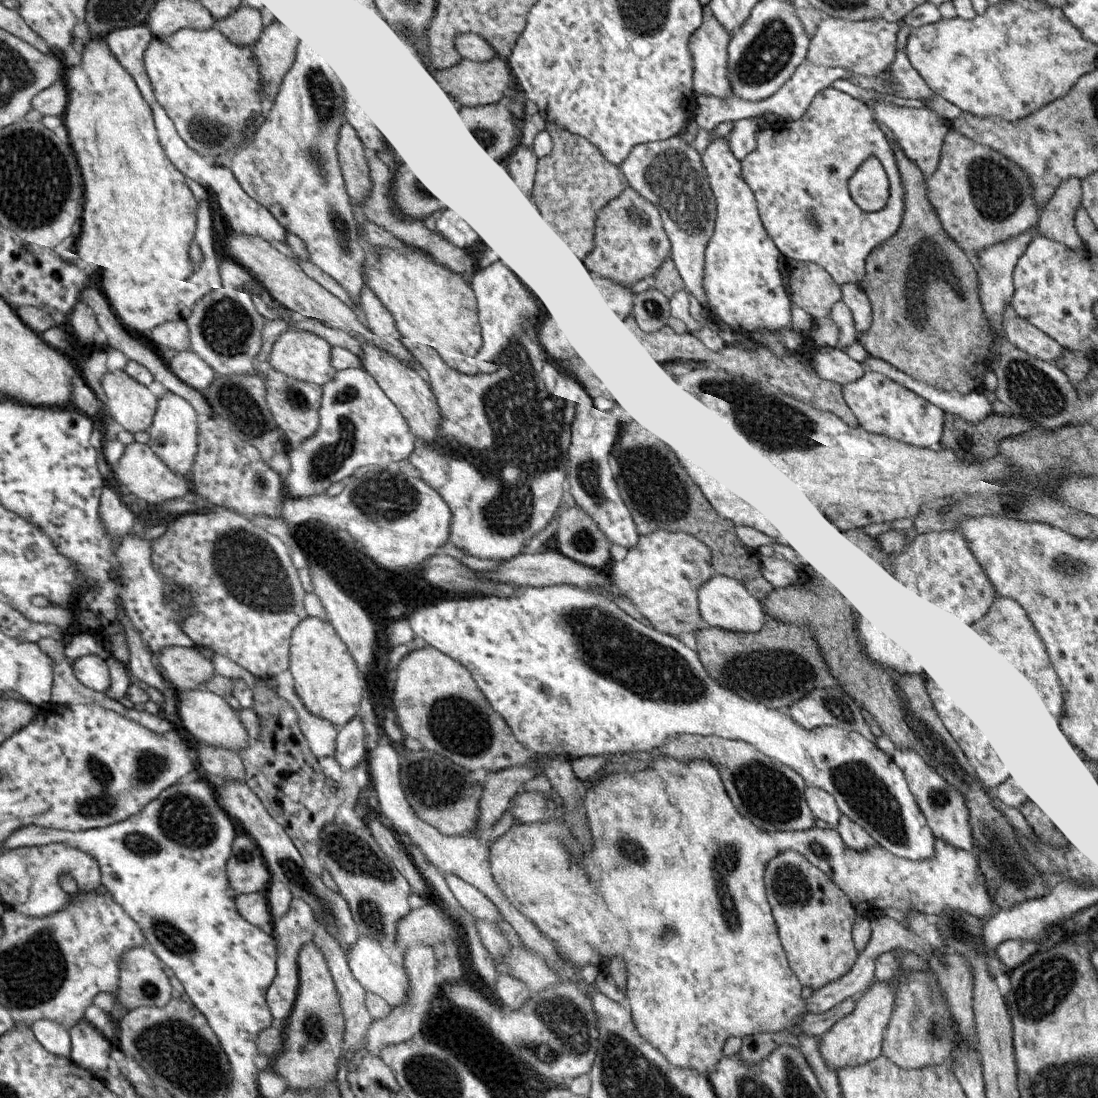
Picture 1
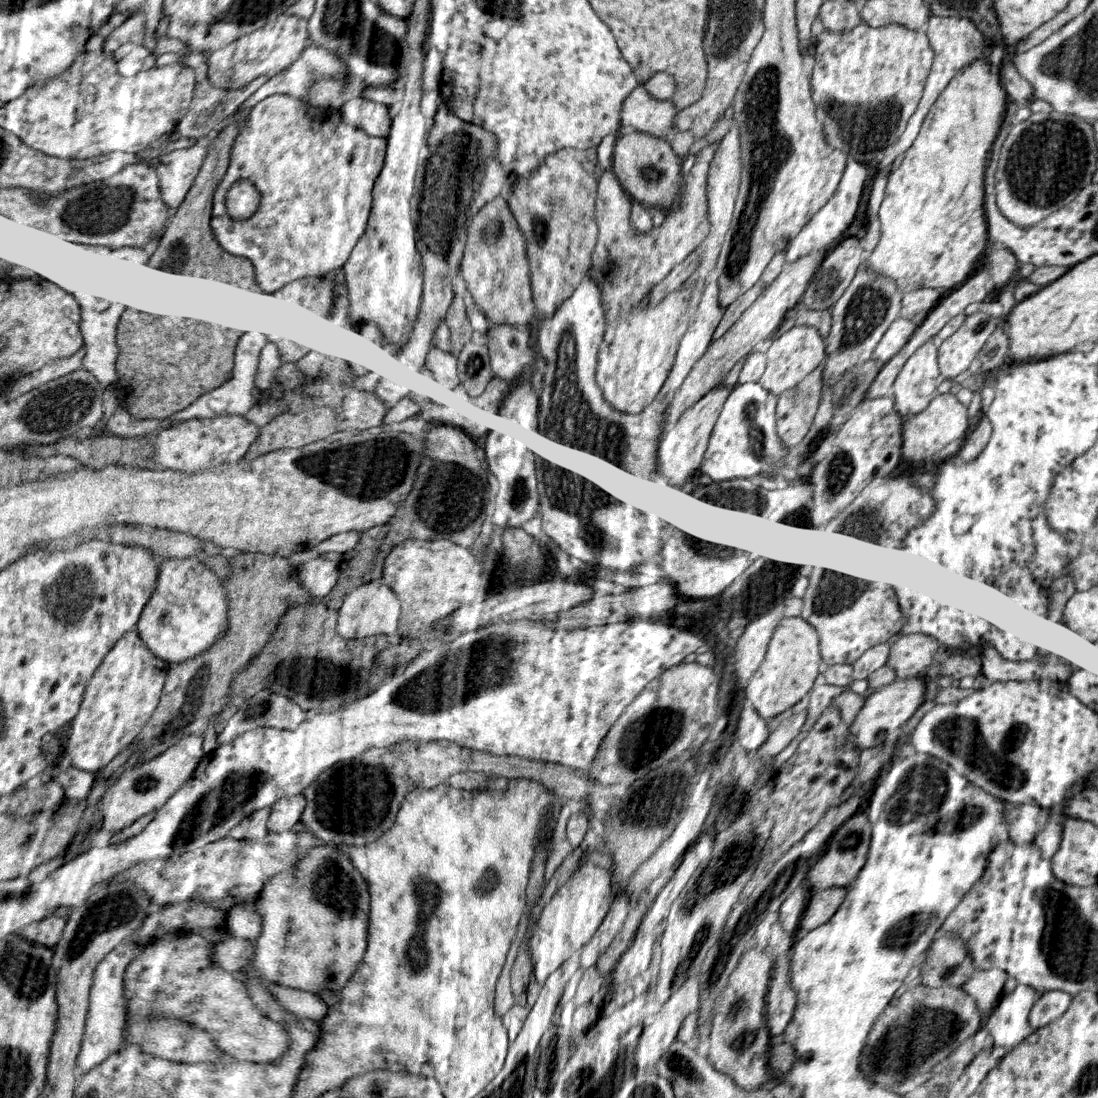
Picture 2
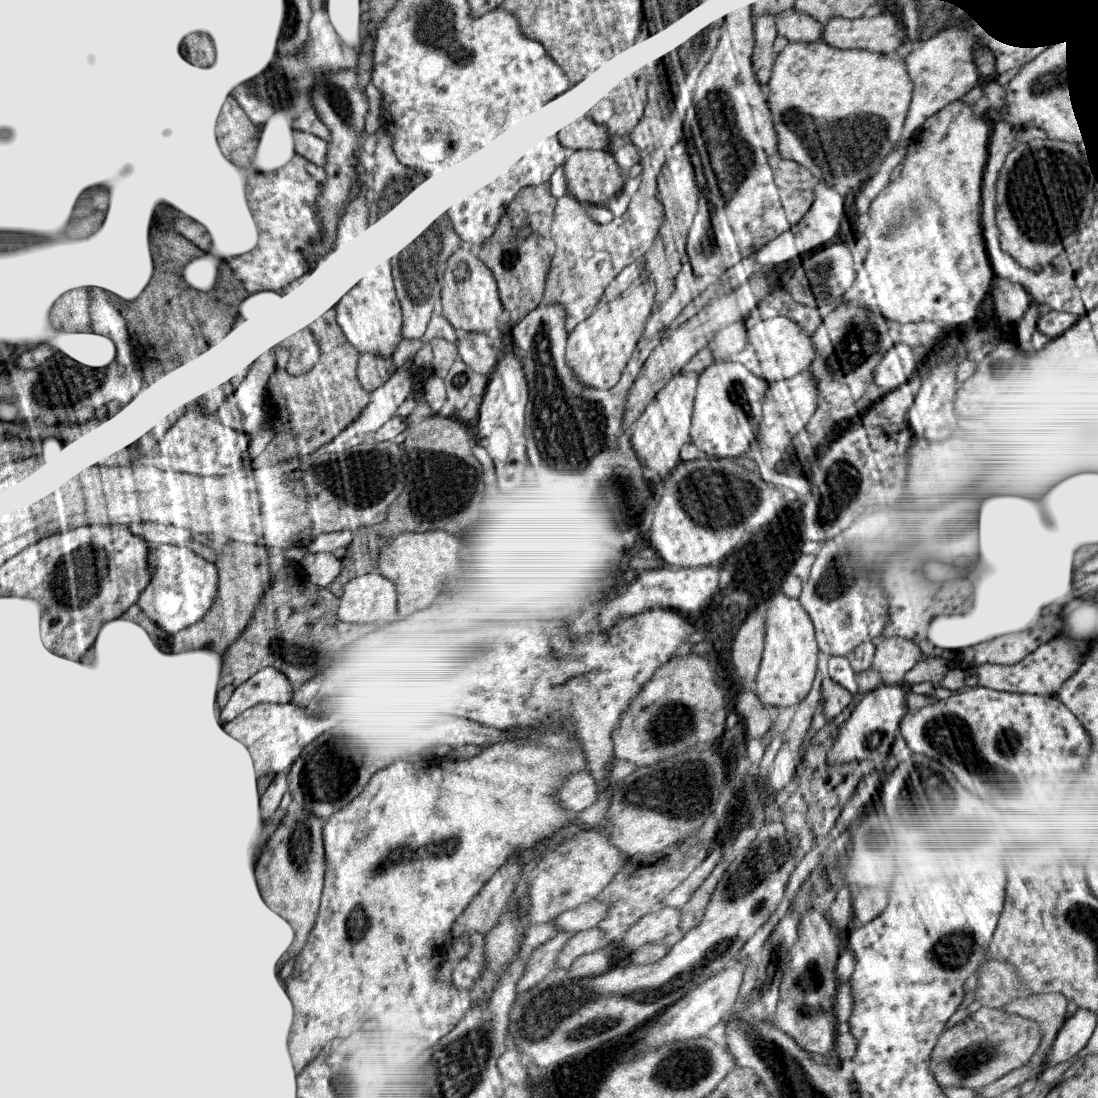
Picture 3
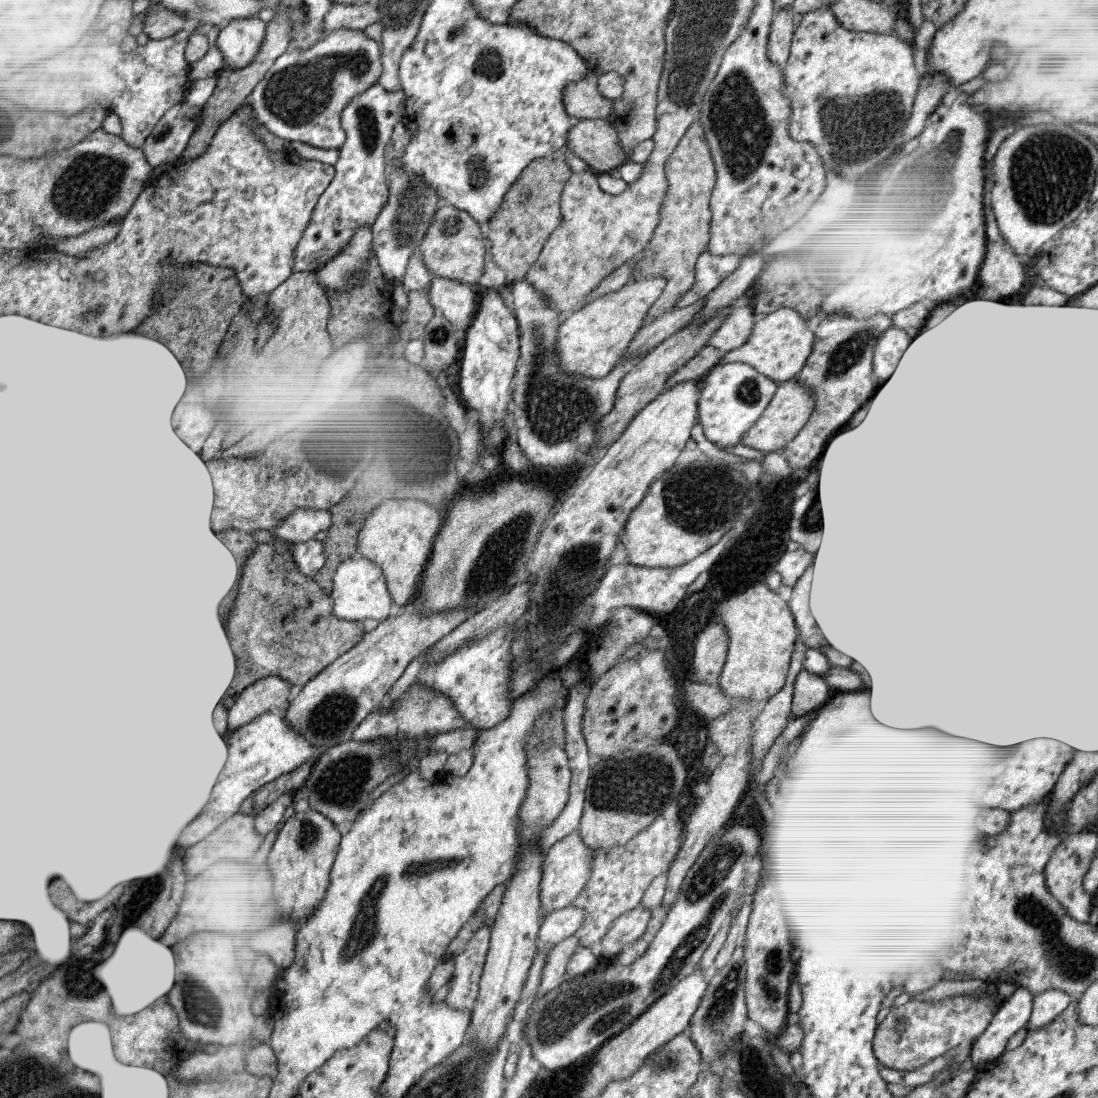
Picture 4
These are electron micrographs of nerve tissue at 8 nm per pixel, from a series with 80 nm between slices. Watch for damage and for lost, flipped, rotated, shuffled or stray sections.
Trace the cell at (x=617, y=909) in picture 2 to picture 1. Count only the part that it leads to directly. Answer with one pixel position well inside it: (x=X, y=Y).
(x=478, y=907)

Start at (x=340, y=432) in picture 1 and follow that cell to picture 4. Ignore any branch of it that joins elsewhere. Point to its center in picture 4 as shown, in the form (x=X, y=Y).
(x=734, y=396)

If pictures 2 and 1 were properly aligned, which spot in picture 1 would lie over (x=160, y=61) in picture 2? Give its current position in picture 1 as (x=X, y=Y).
(x=939, y=14)

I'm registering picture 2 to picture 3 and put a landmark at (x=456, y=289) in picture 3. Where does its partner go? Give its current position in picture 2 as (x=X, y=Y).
(x=479, y=246)

